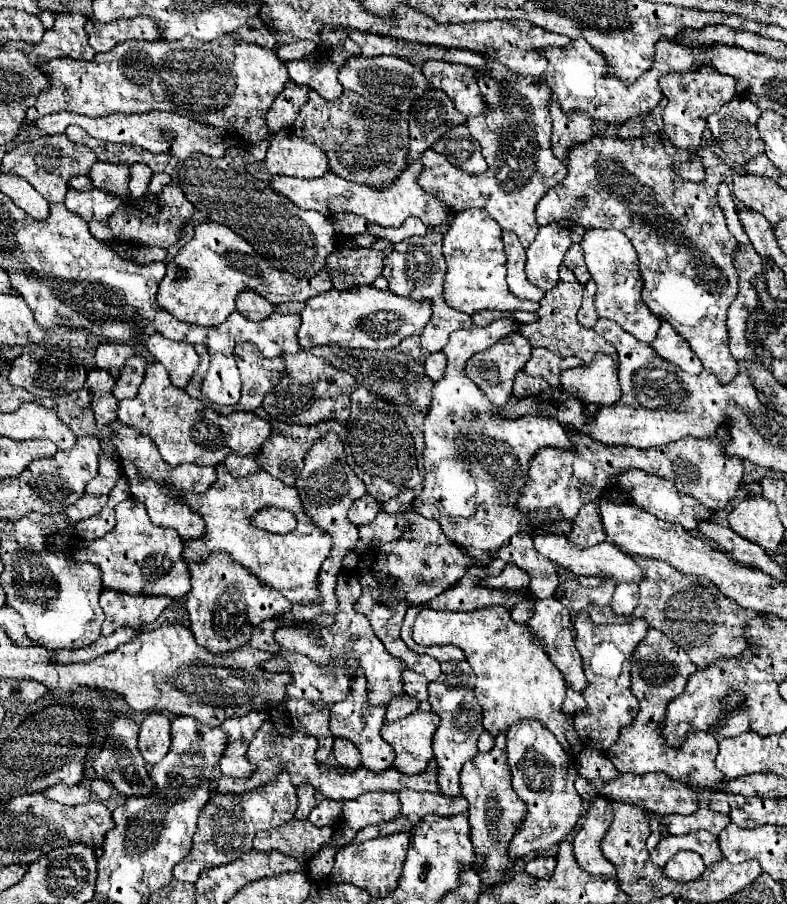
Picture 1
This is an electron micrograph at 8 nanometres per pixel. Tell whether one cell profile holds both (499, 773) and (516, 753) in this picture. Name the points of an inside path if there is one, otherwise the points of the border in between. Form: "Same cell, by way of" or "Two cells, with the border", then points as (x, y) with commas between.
Two cells, with the border (506, 731), (507, 762), (511, 771), (512, 787), (526, 806), (524, 820), (521, 820), (521, 825), (514, 833), (507, 853)

